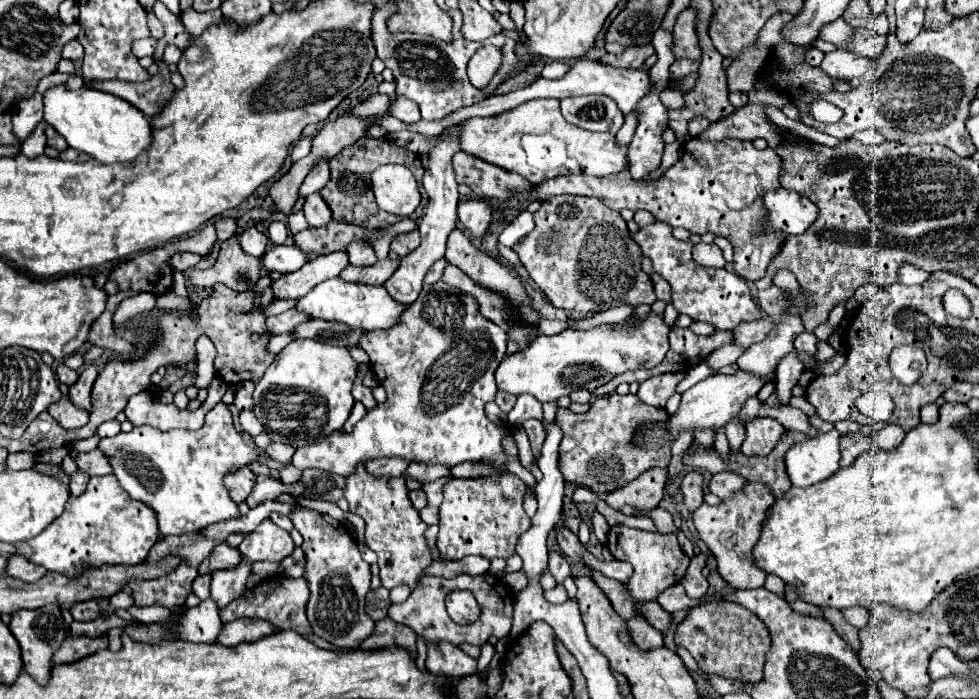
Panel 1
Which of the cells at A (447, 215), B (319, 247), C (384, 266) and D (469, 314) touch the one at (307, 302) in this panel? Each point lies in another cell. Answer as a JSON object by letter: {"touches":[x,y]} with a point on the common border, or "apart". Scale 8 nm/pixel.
{"A":{"touches":[391,297]},"B":"apart","C":{"touches":[358,282]},"D":{"touches":[390,326]}}

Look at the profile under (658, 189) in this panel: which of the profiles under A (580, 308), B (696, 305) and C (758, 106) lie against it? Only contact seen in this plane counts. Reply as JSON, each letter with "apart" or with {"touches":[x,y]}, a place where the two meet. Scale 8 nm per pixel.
{"A":{"touches":[586,195]},"B":{"touches":[741,276]},"C":{"touches":[724,140]}}

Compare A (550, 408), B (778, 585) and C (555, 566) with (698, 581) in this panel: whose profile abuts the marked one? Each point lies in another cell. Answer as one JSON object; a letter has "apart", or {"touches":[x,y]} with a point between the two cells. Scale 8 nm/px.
{"A":"apart","B":"apart","C":"apart"}

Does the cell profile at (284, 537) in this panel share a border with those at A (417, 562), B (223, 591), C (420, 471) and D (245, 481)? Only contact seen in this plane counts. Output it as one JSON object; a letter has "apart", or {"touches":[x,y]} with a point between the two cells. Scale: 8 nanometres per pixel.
{"A":"apart","B":{"touches":[246,557]},"C":"apart","D":"apart"}

